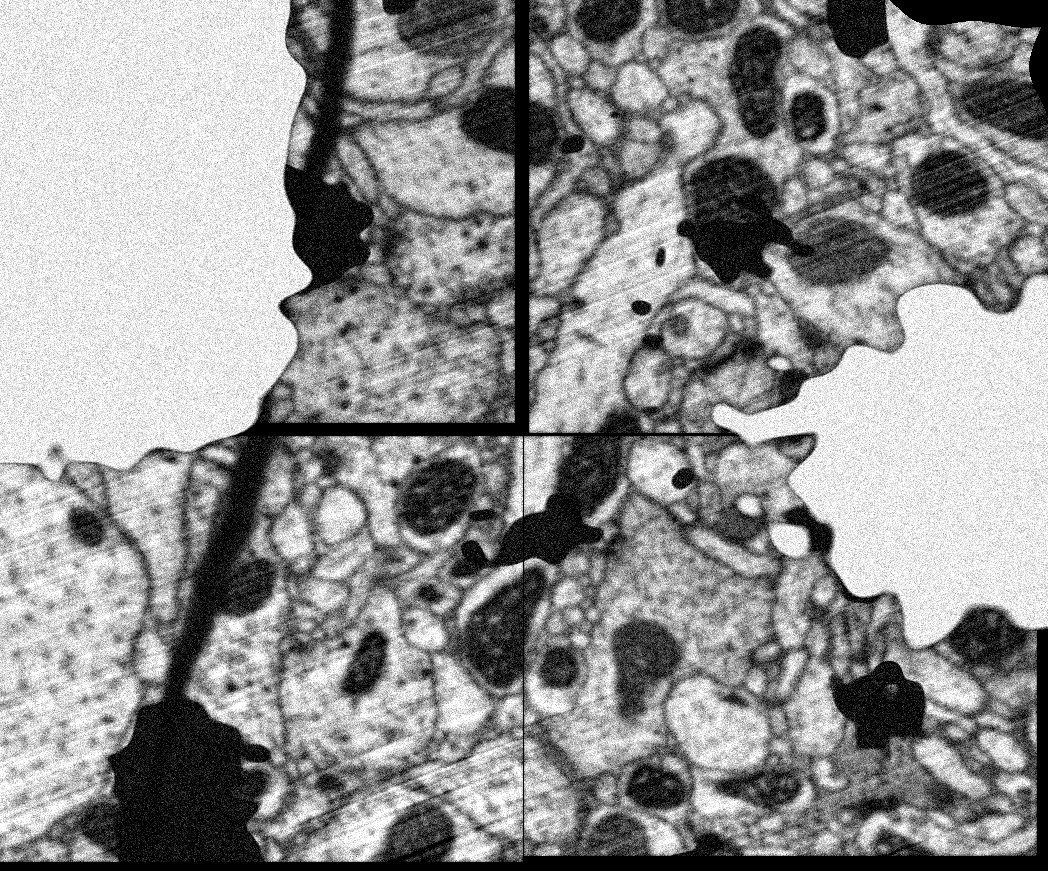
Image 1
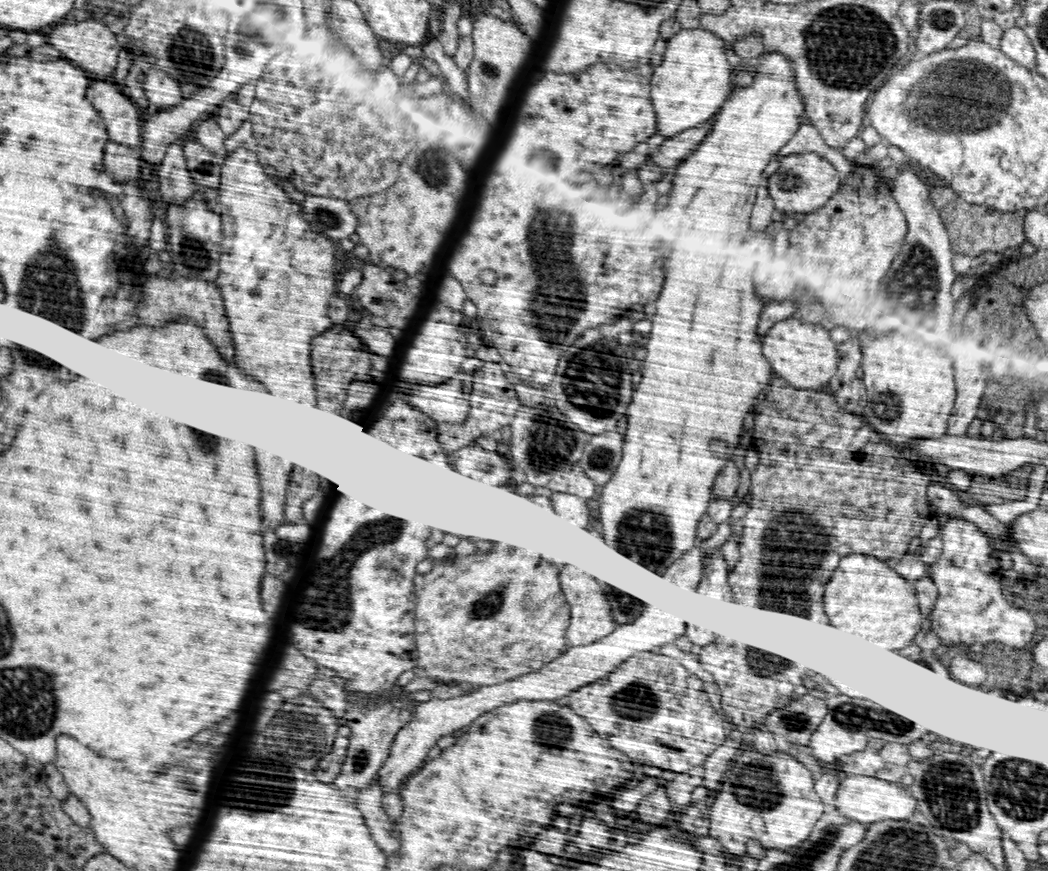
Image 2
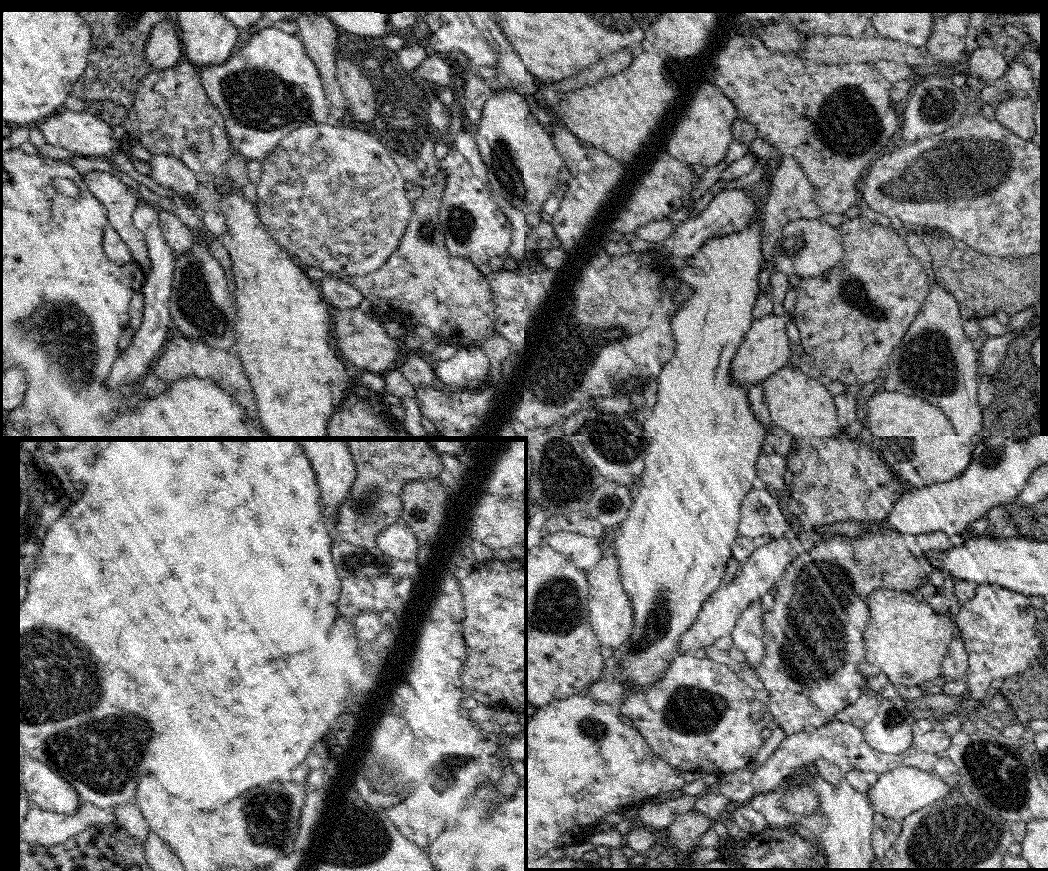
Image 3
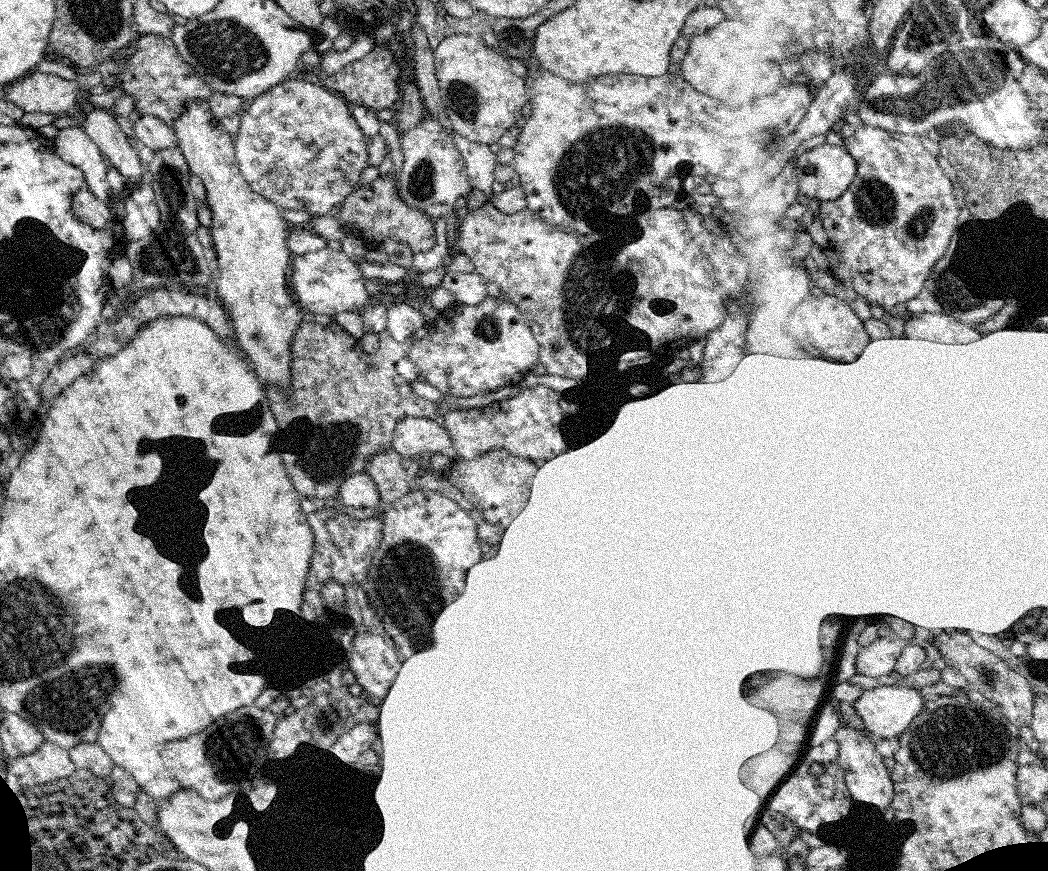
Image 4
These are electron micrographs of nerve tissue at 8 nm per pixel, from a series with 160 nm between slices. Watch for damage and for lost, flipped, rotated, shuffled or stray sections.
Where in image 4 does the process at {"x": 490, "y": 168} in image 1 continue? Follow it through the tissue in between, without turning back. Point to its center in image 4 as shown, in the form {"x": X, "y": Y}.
{"x": 629, "y": 14}

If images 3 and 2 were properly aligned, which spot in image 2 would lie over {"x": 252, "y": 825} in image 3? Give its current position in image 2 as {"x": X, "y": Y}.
{"x": 152, "y": 758}

